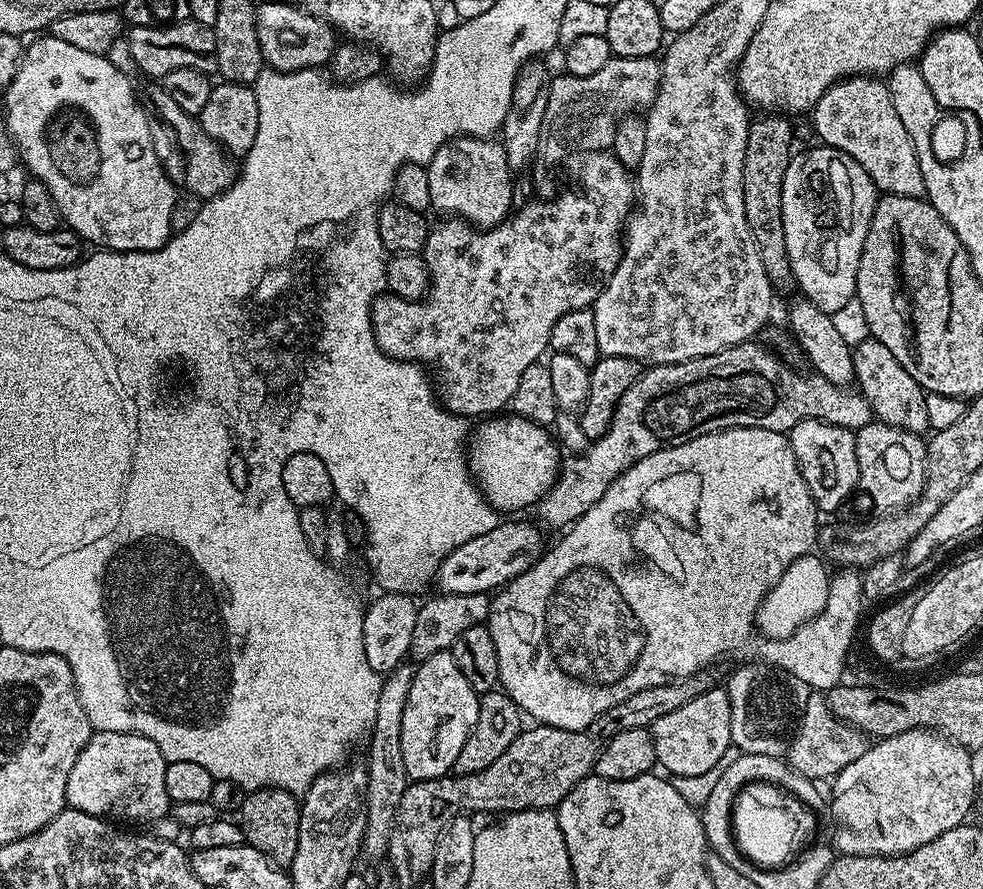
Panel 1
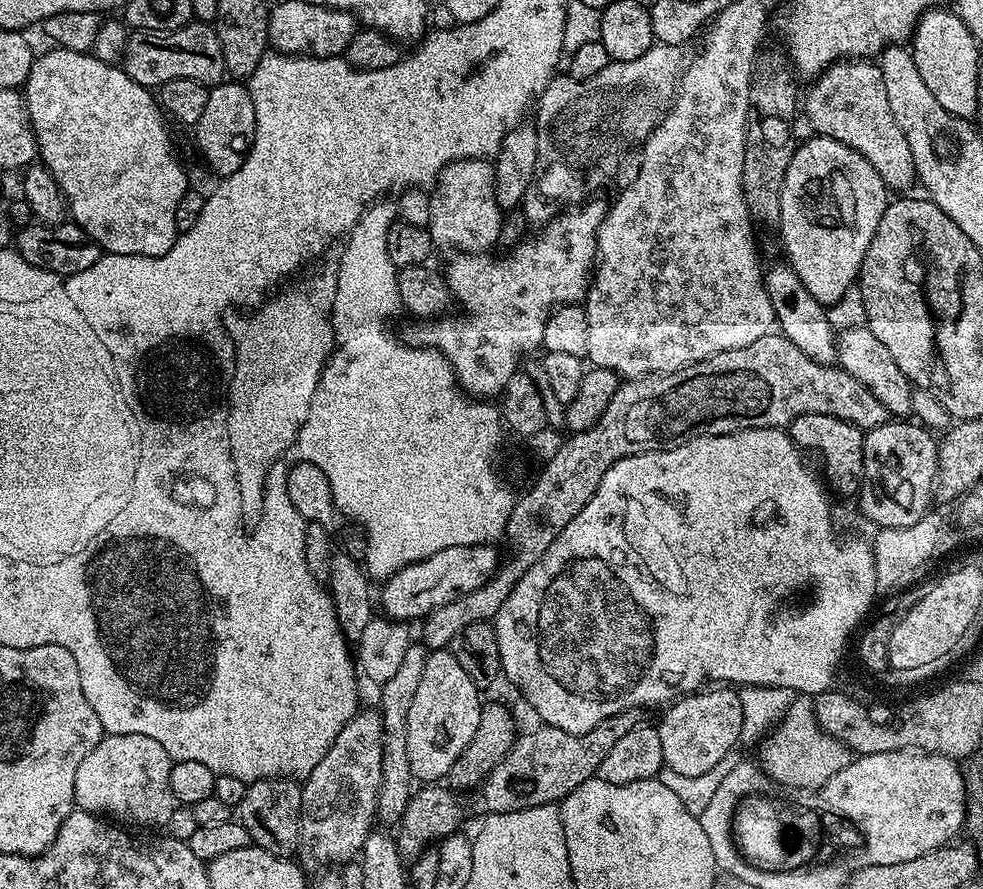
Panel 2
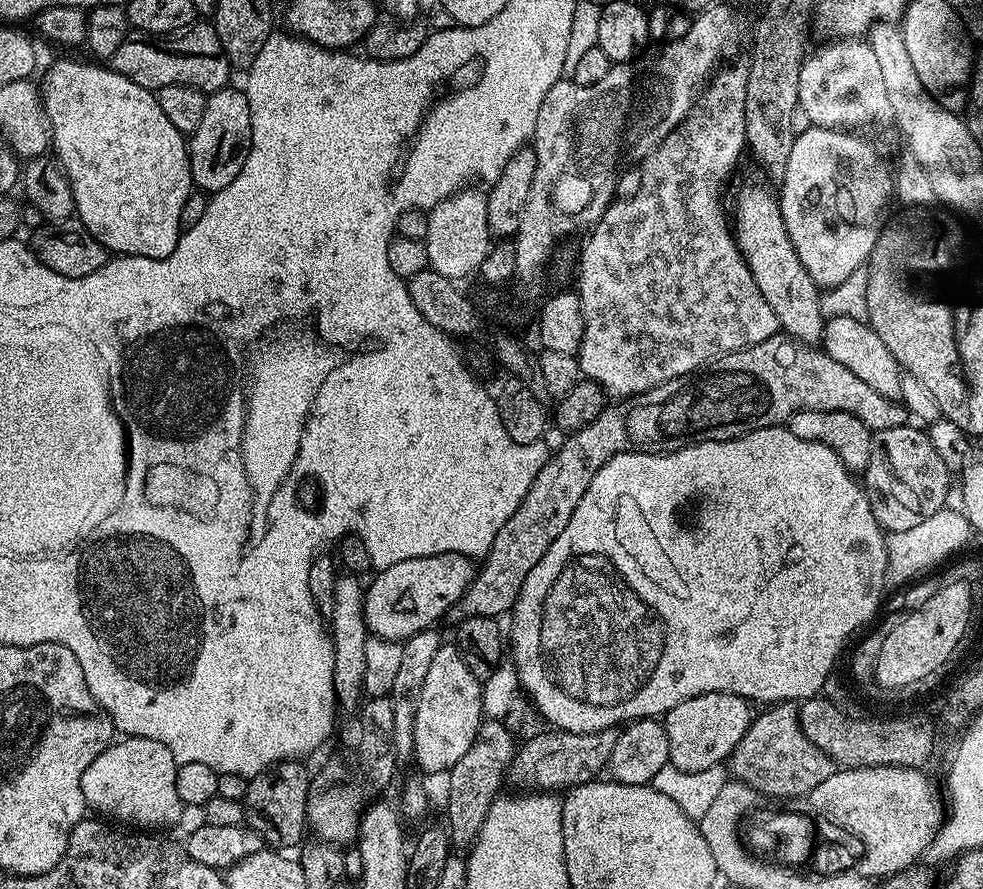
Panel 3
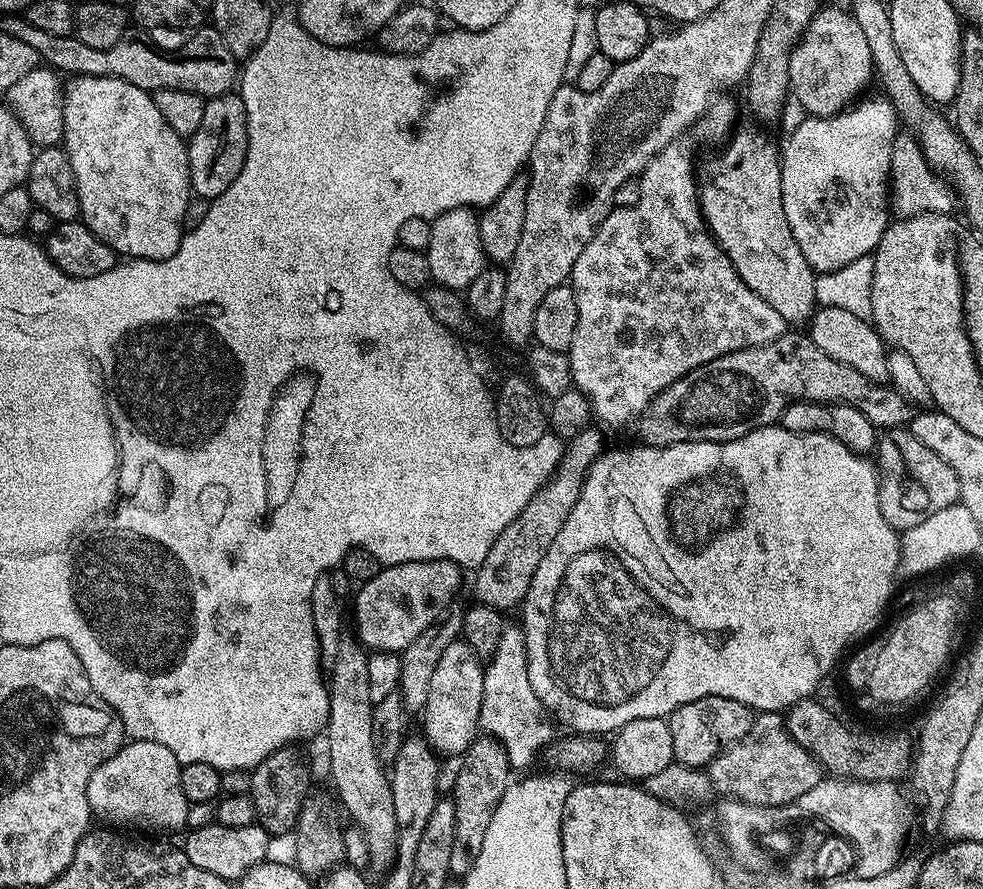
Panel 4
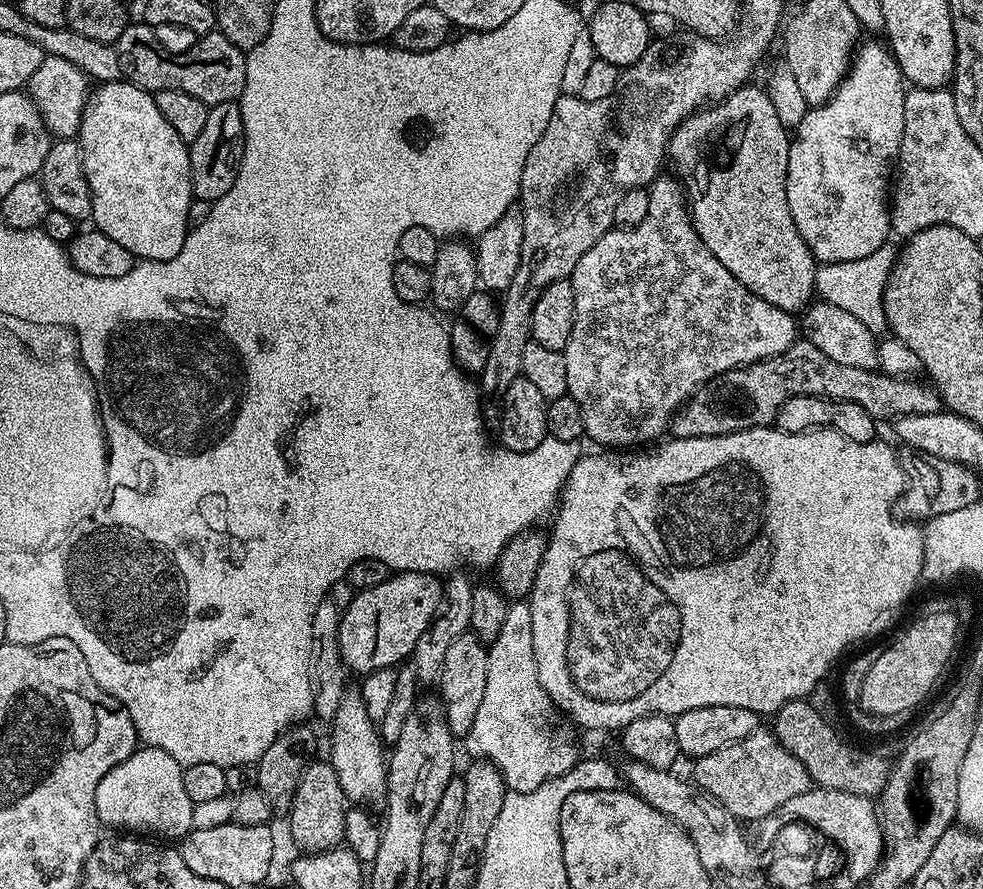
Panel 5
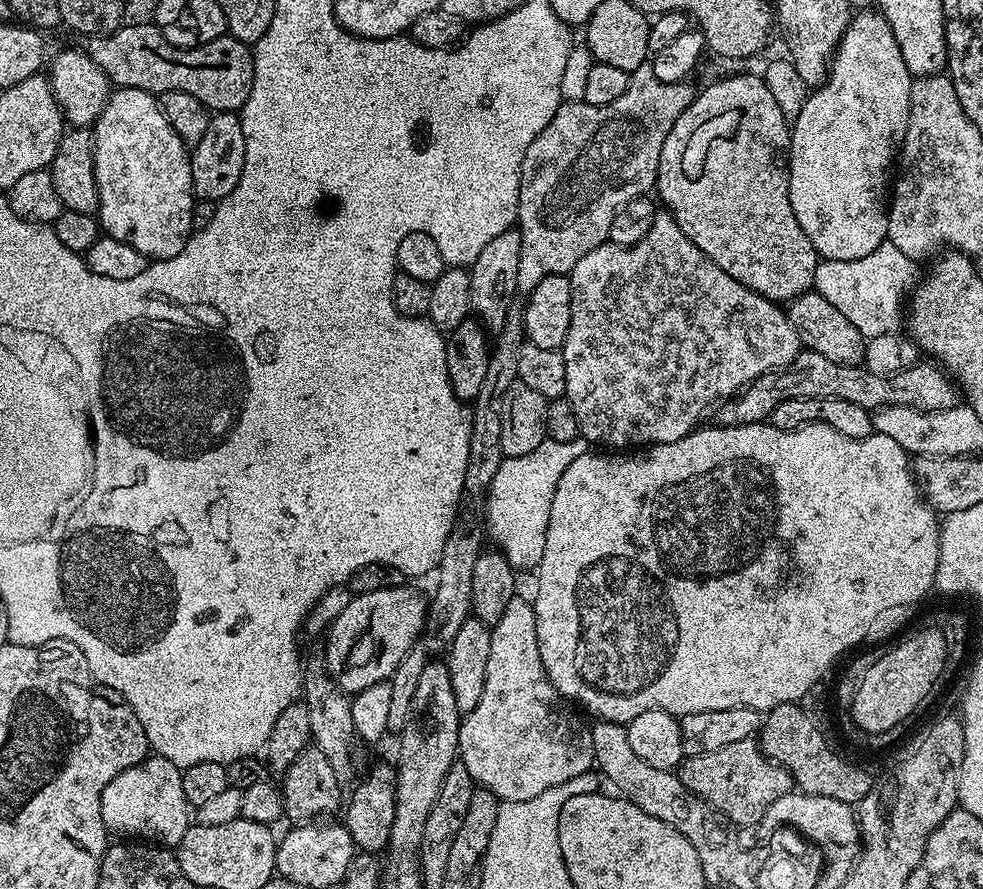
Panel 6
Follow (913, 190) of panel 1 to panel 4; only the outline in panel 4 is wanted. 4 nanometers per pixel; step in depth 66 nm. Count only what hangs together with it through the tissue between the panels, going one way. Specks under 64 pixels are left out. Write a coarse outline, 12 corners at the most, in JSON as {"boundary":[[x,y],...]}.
{"boundary":[[847,7],[821,8],[790,54],[808,116],[836,116],[874,69]]}

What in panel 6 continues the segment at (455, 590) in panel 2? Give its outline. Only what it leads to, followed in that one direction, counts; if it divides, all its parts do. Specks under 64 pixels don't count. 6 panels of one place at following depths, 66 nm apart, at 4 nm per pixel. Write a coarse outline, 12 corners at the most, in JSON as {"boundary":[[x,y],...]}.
{"boundary":[[403,583],[353,595],[322,657],[344,693],[391,681],[429,601]]}

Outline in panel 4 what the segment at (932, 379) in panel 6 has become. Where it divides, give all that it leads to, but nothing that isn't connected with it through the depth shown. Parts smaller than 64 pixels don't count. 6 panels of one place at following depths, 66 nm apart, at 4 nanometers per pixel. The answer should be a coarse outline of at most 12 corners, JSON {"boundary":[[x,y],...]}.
{"boundary":[[788,330],[671,384],[641,441],[736,440],[799,400],[878,430],[918,411]]}

